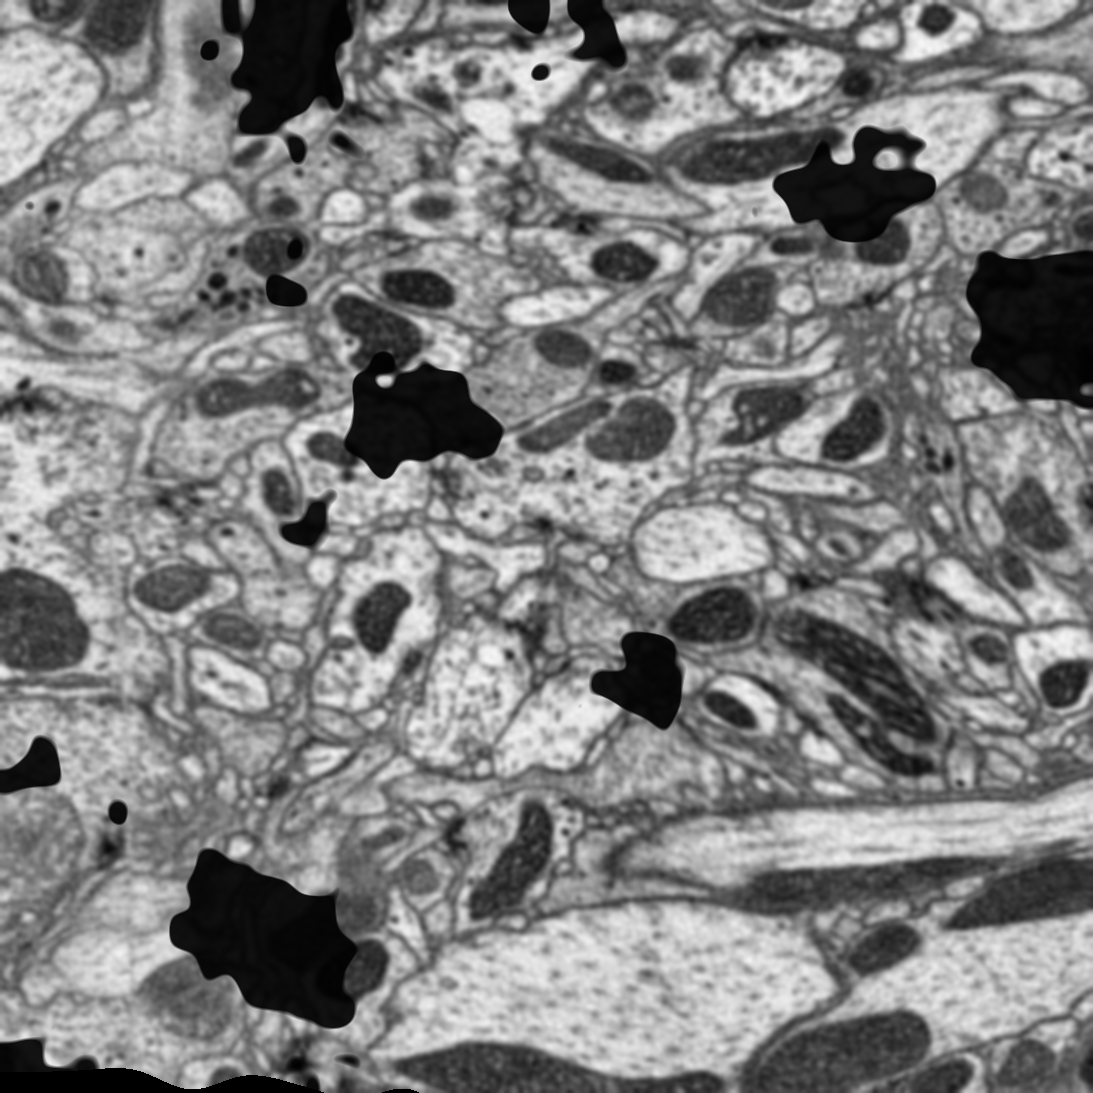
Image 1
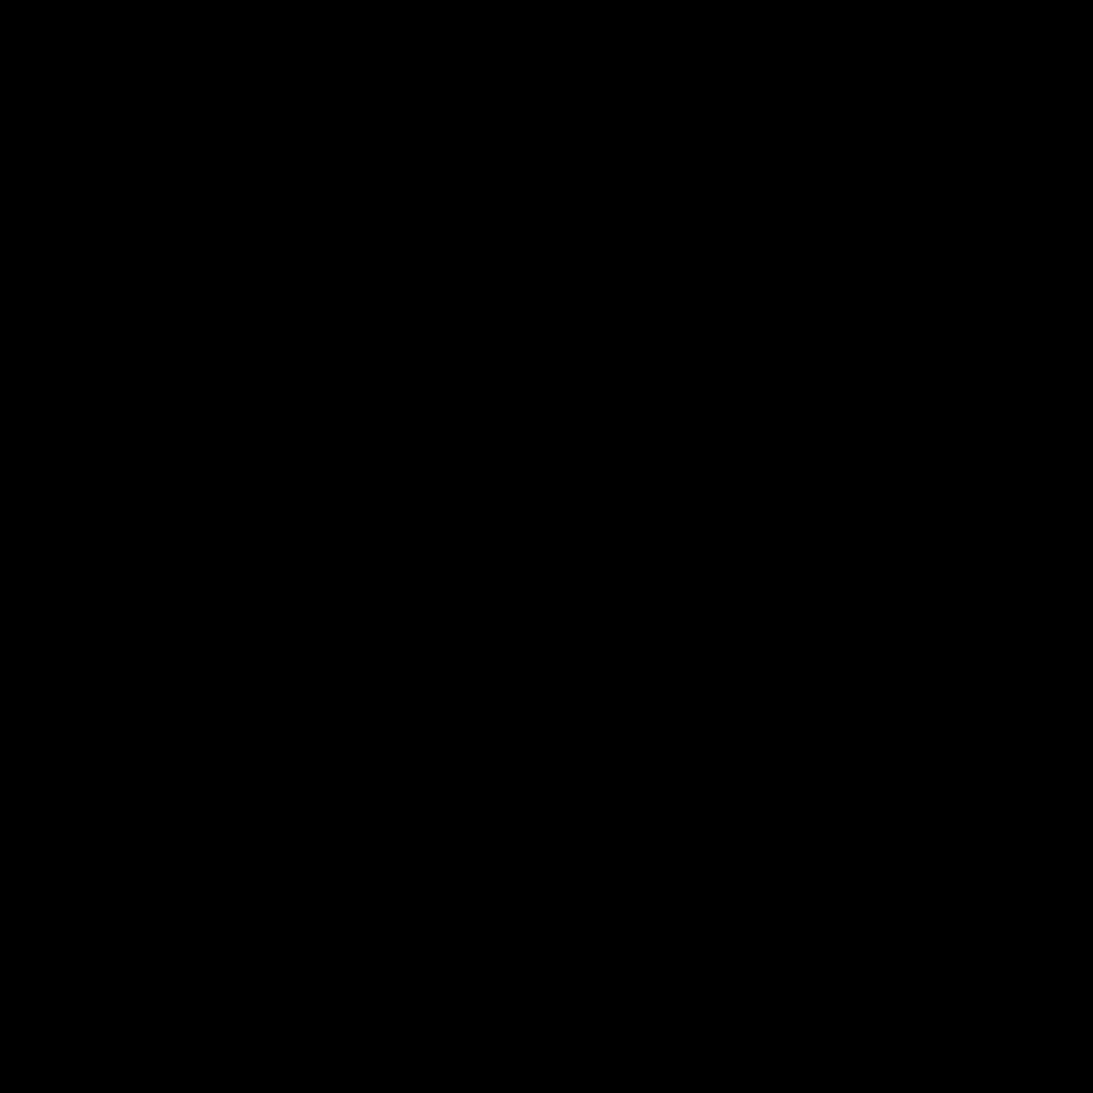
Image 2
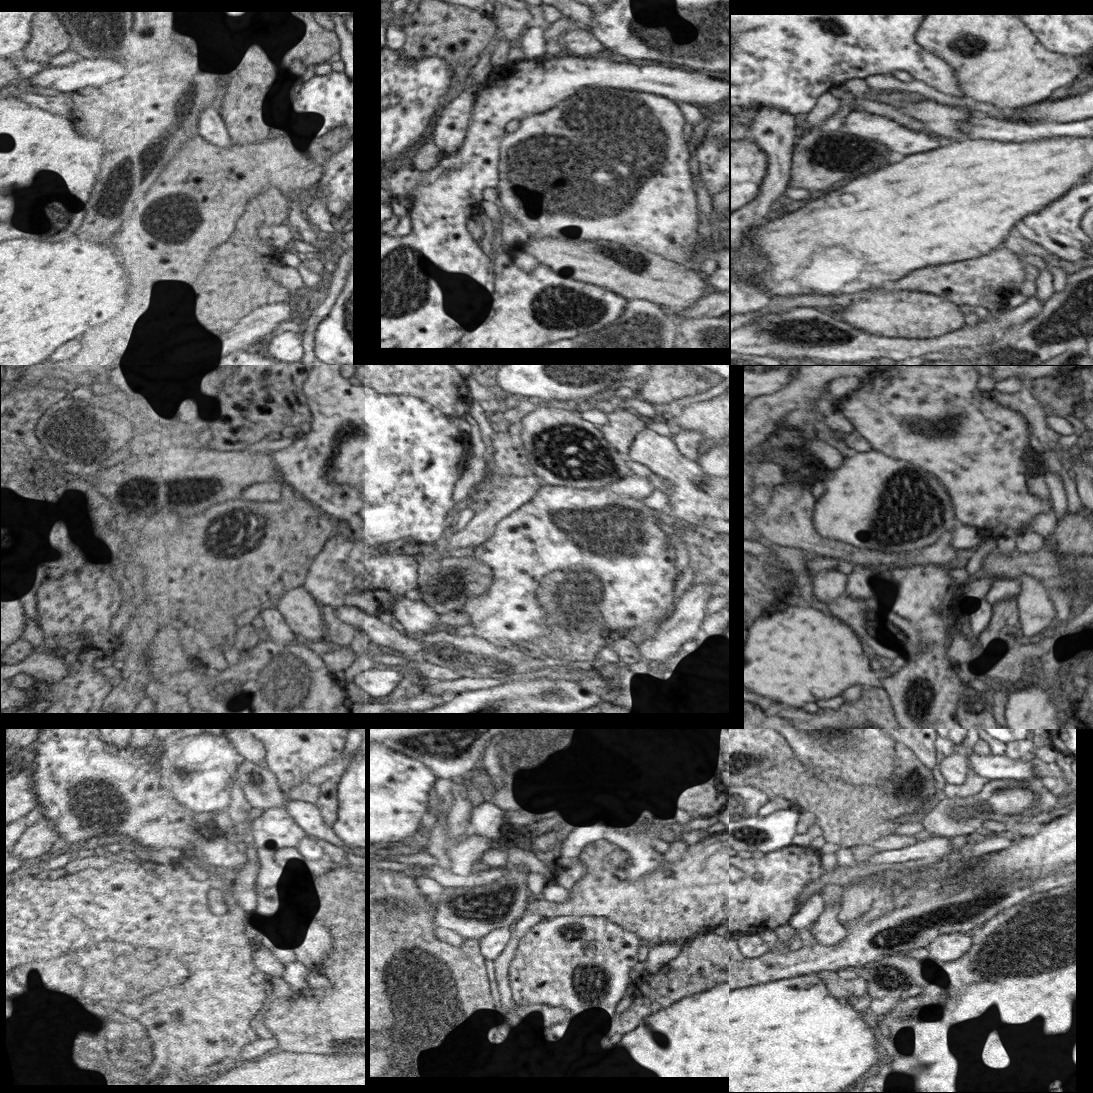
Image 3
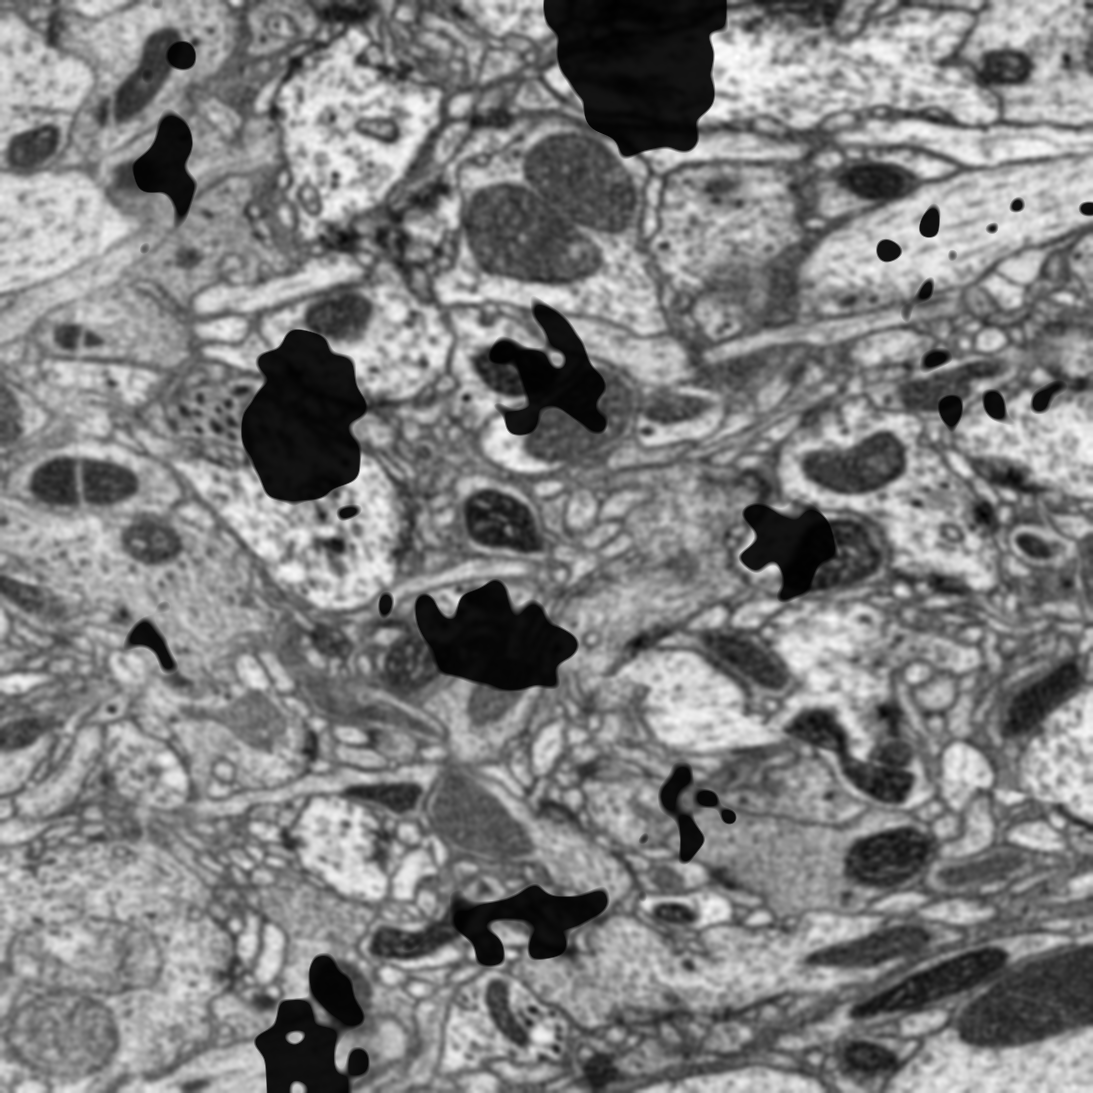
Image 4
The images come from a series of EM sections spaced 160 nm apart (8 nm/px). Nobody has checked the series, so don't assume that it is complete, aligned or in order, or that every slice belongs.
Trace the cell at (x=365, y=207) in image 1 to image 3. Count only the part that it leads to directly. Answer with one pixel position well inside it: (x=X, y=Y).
(x=290, y=346)

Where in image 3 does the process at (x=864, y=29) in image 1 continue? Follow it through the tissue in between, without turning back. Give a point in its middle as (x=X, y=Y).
(x=899, y=139)

